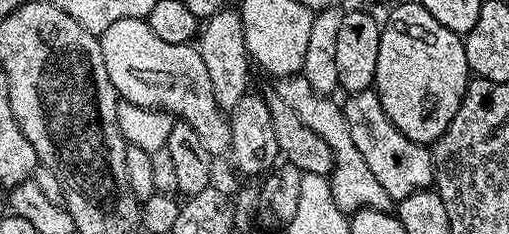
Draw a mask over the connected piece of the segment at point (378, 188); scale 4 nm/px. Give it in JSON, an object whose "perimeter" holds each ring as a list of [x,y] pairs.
{"perimeter":[[[281,77],[276,80],[275,90],[295,113],[299,113],[299,121],[327,141],[331,145],[333,154],[333,170],[329,172],[327,178],[331,193],[335,199],[335,205],[339,210],[352,213],[361,211],[364,207],[373,208],[376,211],[389,211],[392,208],[393,200],[383,185],[372,176],[371,169],[367,166],[367,161],[363,161],[363,156],[359,149],[355,149],[355,141],[351,141],[351,129],[347,129],[347,117],[340,102],[336,103],[336,98],[319,95],[313,92],[311,85],[304,77]]]}

